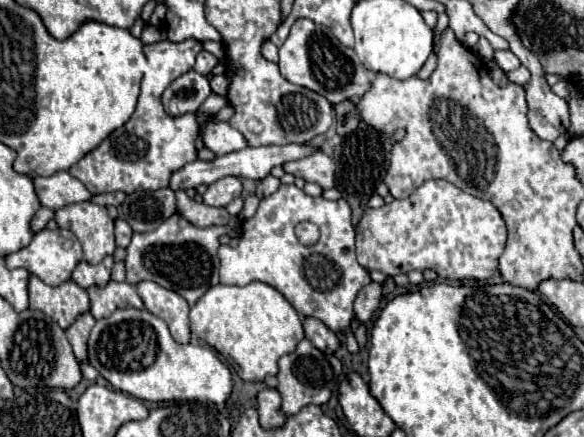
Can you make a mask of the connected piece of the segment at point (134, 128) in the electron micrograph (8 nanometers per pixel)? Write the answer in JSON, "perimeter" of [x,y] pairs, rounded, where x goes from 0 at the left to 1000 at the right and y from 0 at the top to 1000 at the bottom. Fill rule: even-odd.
{"perimeter":[[[334,89],[296,98],[276,94],[248,103],[245,121],[252,130],[252,162],[241,181],[241,217],[224,272],[197,295],[170,336],[152,346],[135,373],[128,373],[118,396],[132,405],[152,442],[187,442],[187,437],[265,437],[289,423],[296,391],[337,364],[334,318],[341,309],[341,281],[330,259],[289,268],[279,249],[276,217],[293,195],[296,181],[320,167],[334,149],[334,130],[344,117],[344,98]]]}

